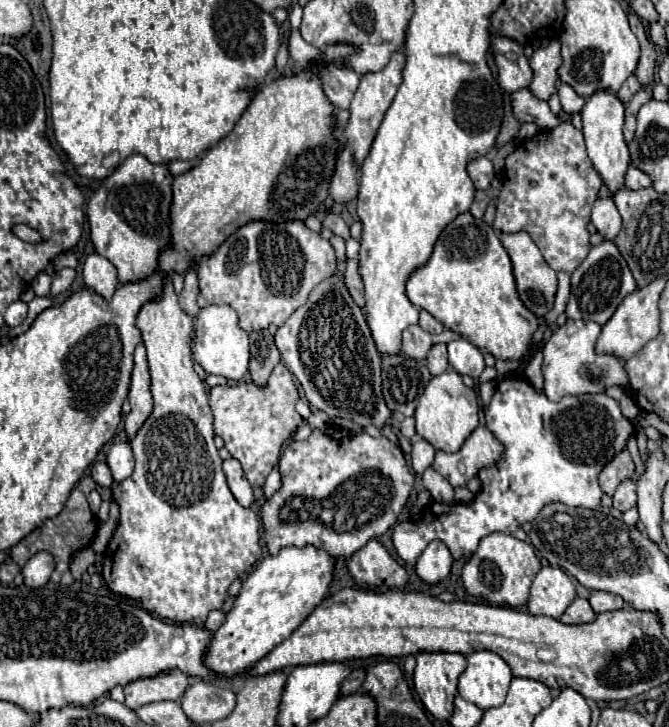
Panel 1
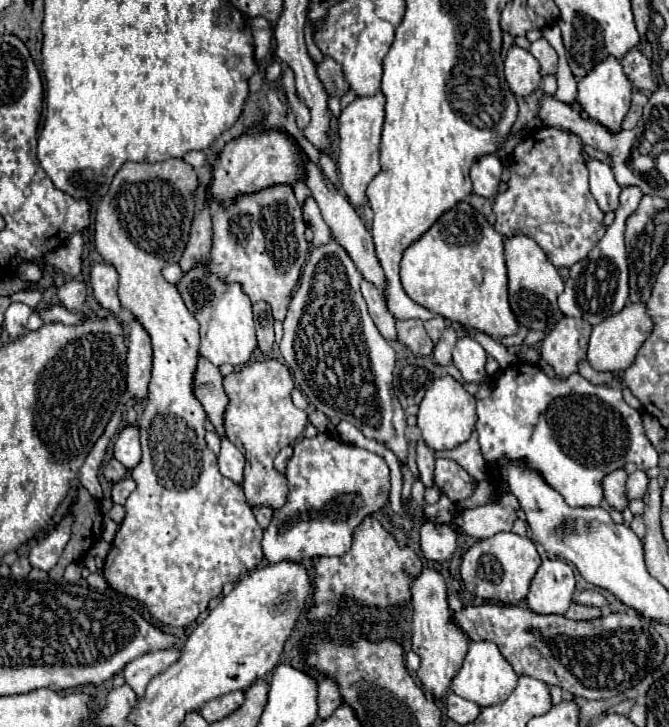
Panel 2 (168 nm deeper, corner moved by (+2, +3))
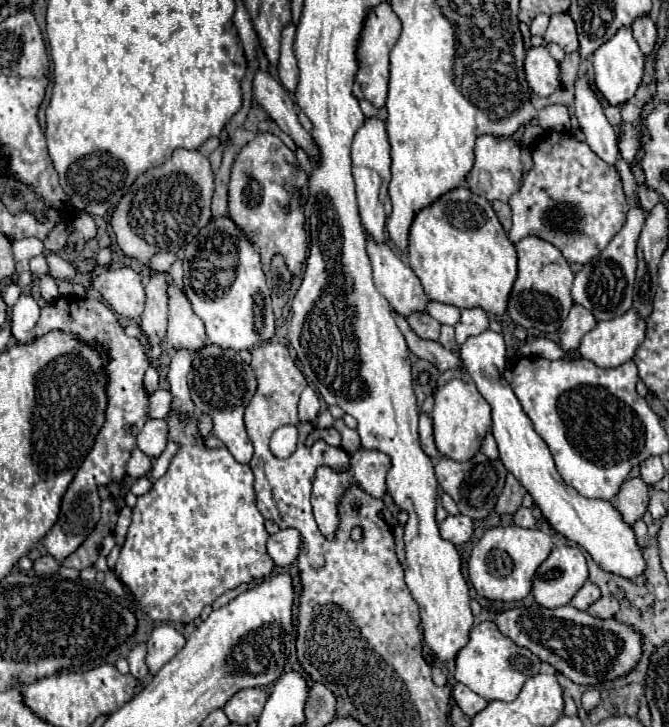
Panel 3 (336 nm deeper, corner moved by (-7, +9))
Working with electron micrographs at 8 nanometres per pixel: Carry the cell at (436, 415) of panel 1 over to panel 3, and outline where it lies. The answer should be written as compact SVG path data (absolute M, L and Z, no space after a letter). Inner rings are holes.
M453 378L435 392L435 408L431 412L431 418L439 454L453 458L455 462L467 462L469 458L473 458L473 454L479 452L485 434L491 428L491 406L485 402L471 380Z

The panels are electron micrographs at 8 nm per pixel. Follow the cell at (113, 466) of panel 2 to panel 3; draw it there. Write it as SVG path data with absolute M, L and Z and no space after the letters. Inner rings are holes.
M141 452L141 454L131 454L131 460L129 460L129 464L127 464L127 474L129 474L133 480L137 480L137 478L141 478L141 476L147 476L147 474L151 472L151 464L153 464L153 460L151 460L145 452Z

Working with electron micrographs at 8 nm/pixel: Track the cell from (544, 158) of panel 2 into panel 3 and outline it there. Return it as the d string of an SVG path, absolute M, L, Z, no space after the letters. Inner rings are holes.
M549 132L537 144L533 162L521 190L509 200L513 210L509 240L519 242L525 236L537 236L557 246L567 262L589 262L621 230L629 212L617 168L597 158L585 142L559 132Z

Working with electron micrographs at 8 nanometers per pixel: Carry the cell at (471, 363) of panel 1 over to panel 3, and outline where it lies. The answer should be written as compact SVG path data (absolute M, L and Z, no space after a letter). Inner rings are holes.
M485 330L479 336L471 336L459 350L467 374L473 378L481 396L491 404L493 410L493 436L501 448L501 460L507 470L521 482L521 486L533 496L535 504L545 514L547 522L565 538L583 546L593 560L607 572L625 576L637 584L643 584L645 560L641 556L641 546L635 540L633 530L623 522L621 514L607 500L591 500L579 496L571 486L559 476L551 452L545 440L533 430L531 418L521 410L521 402L513 394L509 382L503 378L507 368L505 340L493 330Z

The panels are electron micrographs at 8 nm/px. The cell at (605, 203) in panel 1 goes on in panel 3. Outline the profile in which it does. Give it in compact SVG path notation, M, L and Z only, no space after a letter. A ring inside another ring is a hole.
M581 74L575 80L575 116L591 150L605 162L615 164L619 152L617 136L603 114L601 102L591 88L589 74Z

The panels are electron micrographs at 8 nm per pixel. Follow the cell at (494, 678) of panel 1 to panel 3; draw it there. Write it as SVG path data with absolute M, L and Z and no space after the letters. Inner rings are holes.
M493 620L479 622L471 628L469 642L459 650L457 654L457 668L455 668L455 680L471 688L475 694L479 694L485 700L501 700L511 702L517 698L519 690L523 688L525 680L539 674L541 660L527 648L517 646L511 638L503 636L501 630Z

